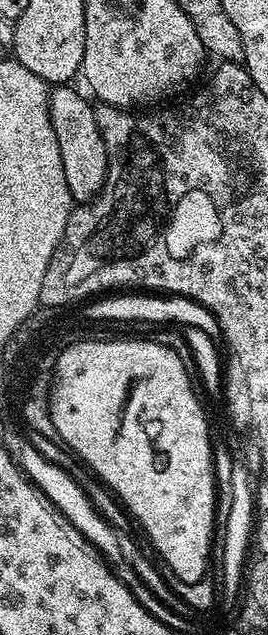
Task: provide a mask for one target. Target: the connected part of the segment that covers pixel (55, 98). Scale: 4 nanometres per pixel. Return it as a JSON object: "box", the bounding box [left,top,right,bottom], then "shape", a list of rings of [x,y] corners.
{"box":[49,83,107,204],"shape":[[[62,83],[50,92],[49,118],[60,146],[64,177],[71,200],[75,204],[90,204],[101,193],[107,177],[107,148],[96,123],[93,104],[87,102],[72,85]]]}

